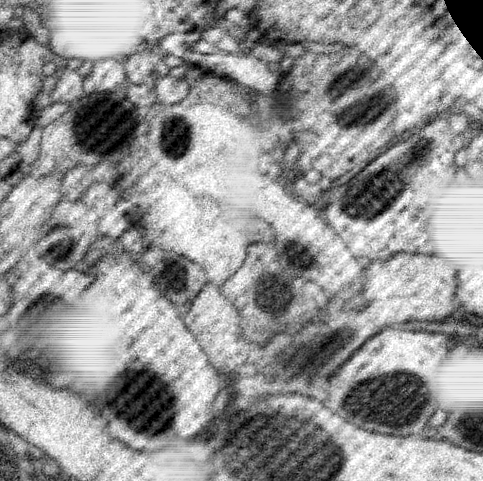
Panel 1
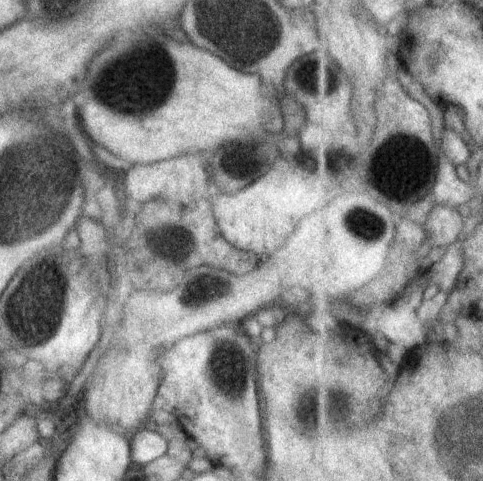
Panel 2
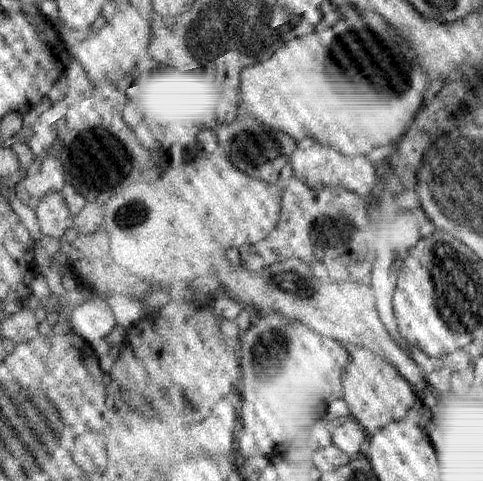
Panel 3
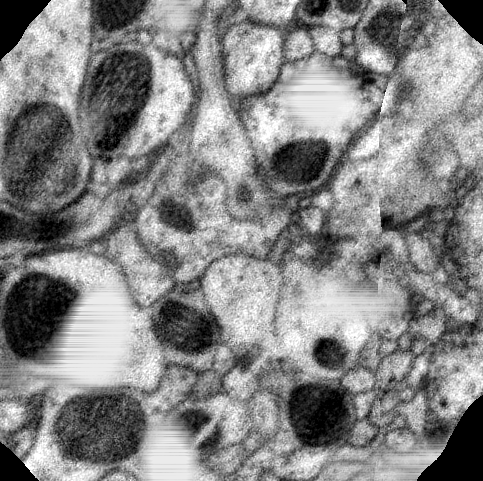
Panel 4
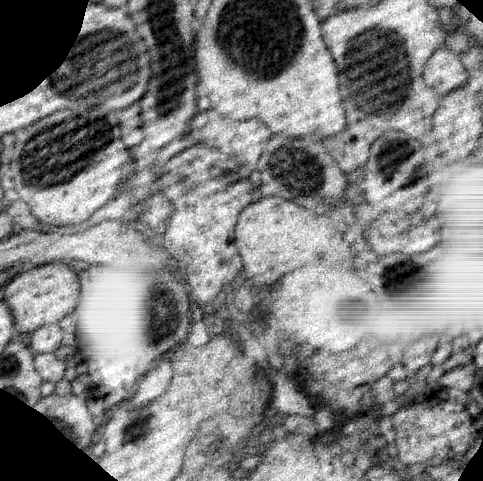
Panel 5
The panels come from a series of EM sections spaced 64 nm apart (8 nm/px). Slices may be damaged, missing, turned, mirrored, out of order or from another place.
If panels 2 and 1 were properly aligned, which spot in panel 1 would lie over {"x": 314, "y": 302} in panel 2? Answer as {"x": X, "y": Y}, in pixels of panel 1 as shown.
{"x": 265, "y": 148}

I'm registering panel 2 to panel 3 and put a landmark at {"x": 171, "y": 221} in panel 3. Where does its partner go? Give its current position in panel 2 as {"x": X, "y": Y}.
{"x": 327, "y": 229}

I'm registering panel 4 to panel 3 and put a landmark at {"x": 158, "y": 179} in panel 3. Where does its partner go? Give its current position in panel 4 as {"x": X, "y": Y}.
{"x": 283, "y": 363}

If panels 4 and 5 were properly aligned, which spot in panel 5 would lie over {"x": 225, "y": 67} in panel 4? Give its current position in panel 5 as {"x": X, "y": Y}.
{"x": 50, "y": 265}

